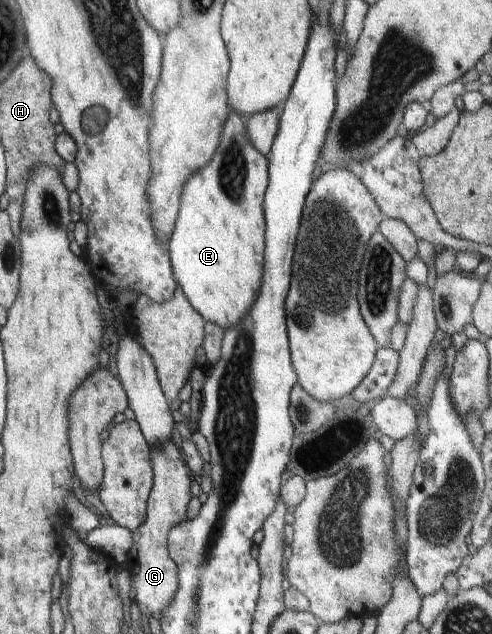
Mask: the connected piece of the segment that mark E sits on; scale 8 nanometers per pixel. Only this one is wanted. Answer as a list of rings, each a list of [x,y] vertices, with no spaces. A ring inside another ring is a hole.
[[[230,111],[219,138],[219,146],[207,166],[197,170],[185,182],[174,231],[168,241],[173,278],[182,288],[189,303],[206,322],[227,330],[241,322],[259,296],[263,280],[265,252],[264,194],[269,186],[268,157],[263,156],[251,142],[245,130],[247,118]]]

